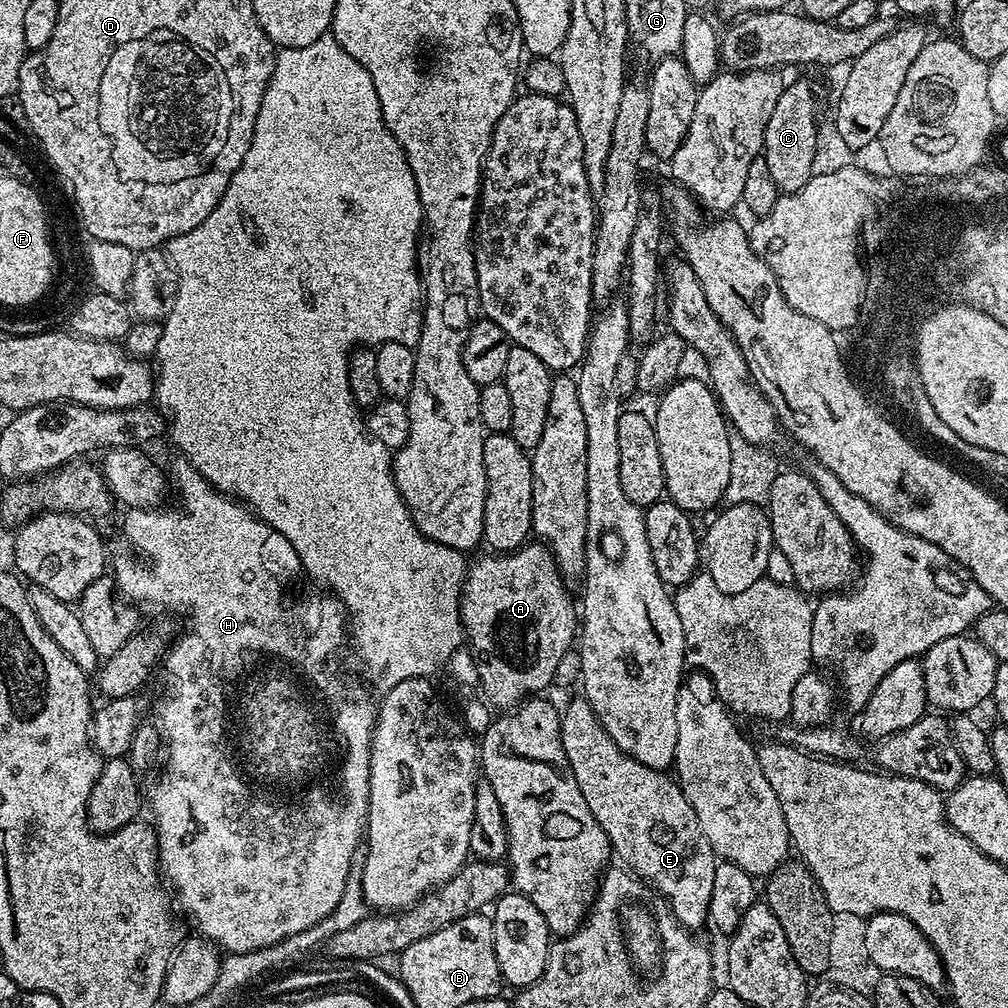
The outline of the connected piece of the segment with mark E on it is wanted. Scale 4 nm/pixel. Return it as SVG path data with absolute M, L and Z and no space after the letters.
M577 698L568 705L563 705L560 733L568 769L578 782L578 790L582 790L582 798L586 798L586 806L590 806L590 814L594 814L598 826L602 826L615 859L617 856L618 859L625 860L620 862L663 896L673 918L683 928L700 930L696 928L705 927L708 924L710 889L714 887L714 870L718 857L710 842L706 842L706 834L702 834L702 826L698 826L698 814L694 814L694 806L690 806L679 783L667 771L642 766L642 762L626 755L614 742L614 738L606 734L602 722L598 722L586 699Z

